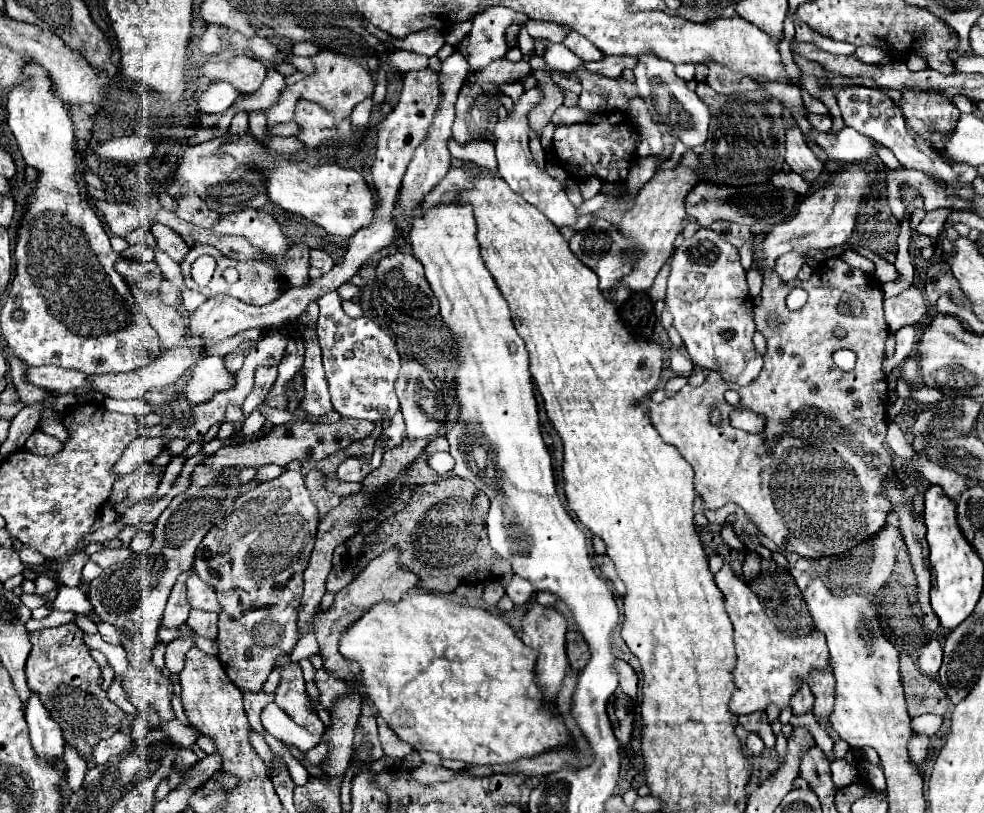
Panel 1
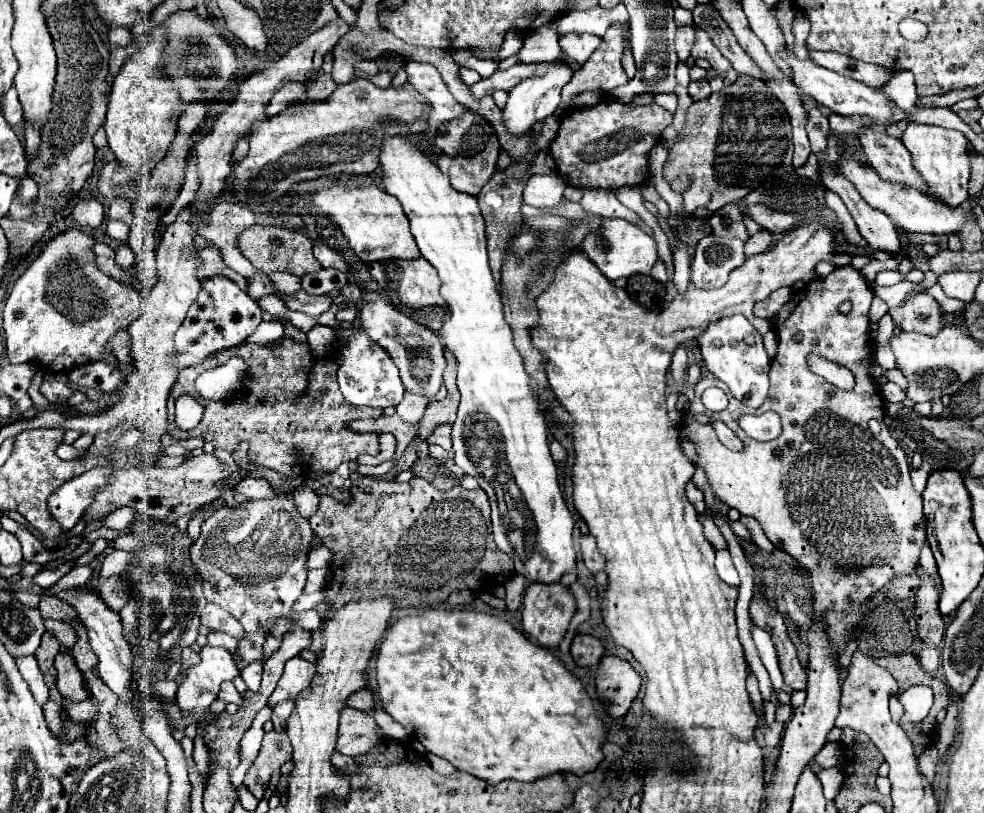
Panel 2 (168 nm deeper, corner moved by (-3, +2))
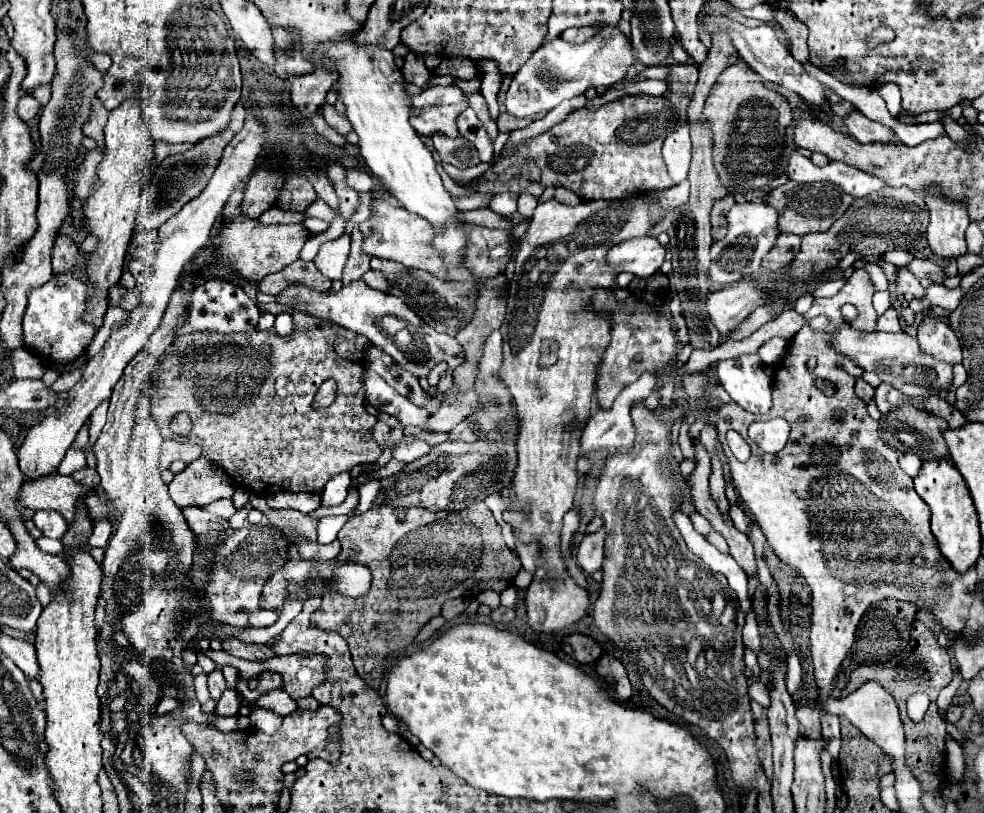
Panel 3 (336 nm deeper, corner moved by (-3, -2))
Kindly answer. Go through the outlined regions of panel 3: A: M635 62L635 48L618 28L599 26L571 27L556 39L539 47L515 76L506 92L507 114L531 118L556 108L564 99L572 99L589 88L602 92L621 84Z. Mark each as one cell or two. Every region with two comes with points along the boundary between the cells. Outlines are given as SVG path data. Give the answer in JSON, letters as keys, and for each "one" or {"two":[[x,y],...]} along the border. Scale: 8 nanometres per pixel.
{"A":{"two":[[601,28],[593,37],[583,43],[574,44],[559,37]]}}

